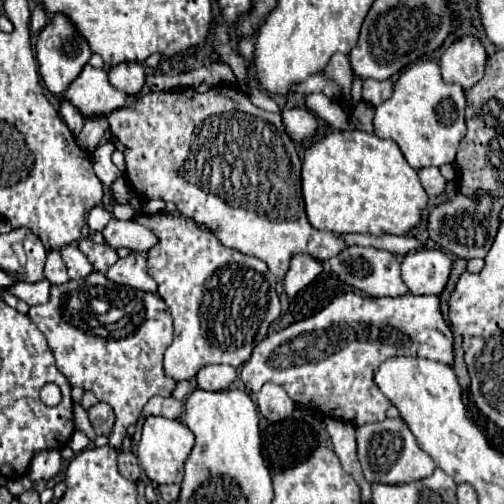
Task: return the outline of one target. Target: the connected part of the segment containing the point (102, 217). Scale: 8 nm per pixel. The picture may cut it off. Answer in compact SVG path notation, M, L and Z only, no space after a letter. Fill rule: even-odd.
M93 207L87 217L87 225L91 231L103 231L105 225L111 221L111 213L105 207Z

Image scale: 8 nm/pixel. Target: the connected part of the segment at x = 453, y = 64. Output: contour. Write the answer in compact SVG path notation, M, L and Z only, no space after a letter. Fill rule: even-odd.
M465 37L443 53L439 61L441 77L445 83L455 83L463 87L463 91L469 91L483 77L485 61L487 55L483 45L475 37Z

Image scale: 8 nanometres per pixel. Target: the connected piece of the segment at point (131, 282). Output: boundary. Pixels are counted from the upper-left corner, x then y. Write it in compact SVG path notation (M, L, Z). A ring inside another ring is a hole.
M131 253L125 259L119 259L107 273L107 279L119 283L119 285L127 285L133 289L141 289L141 291L155 291L155 281L149 277L147 273L147 265L145 265L145 255L143 253Z

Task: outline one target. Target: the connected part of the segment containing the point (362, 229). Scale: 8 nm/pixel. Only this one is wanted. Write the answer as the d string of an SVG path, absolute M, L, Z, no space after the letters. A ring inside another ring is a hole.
M333 129L305 149L301 189L311 227L337 235L405 235L419 223L421 209L429 199L417 171L405 161L397 143L359 129Z

